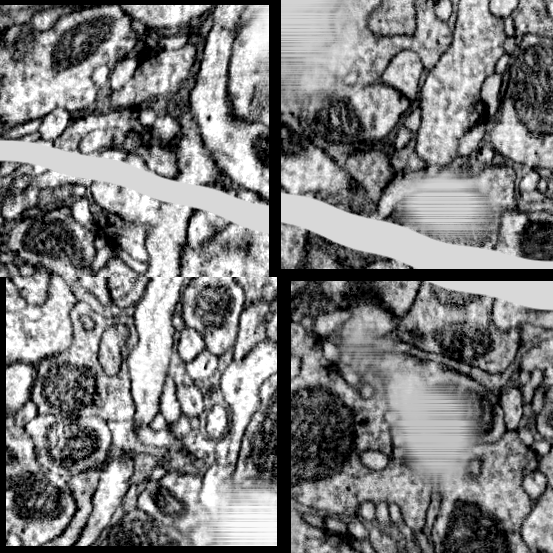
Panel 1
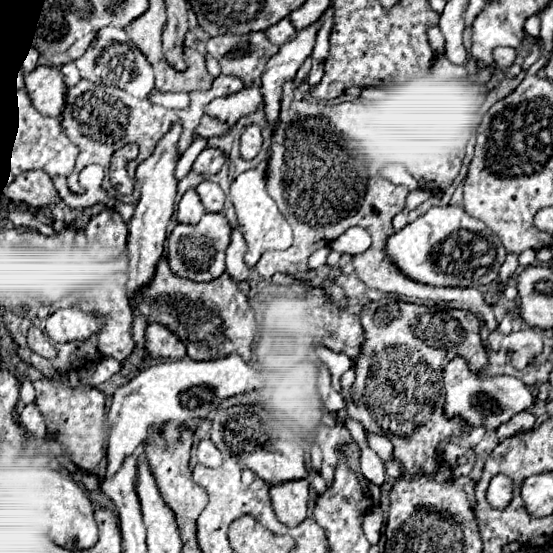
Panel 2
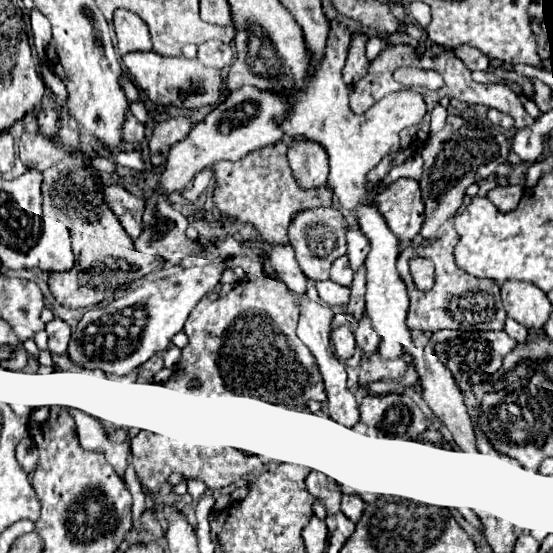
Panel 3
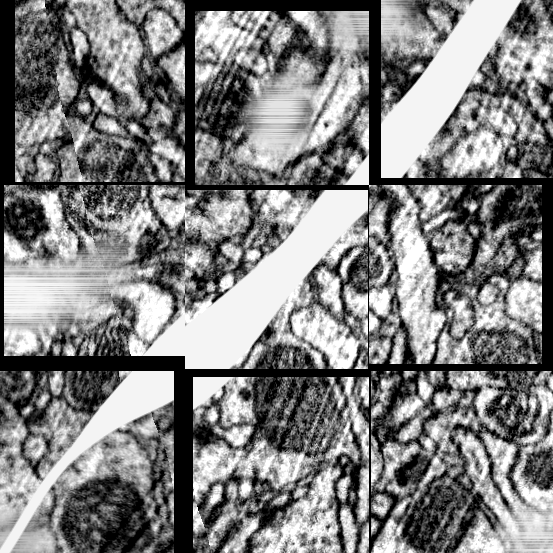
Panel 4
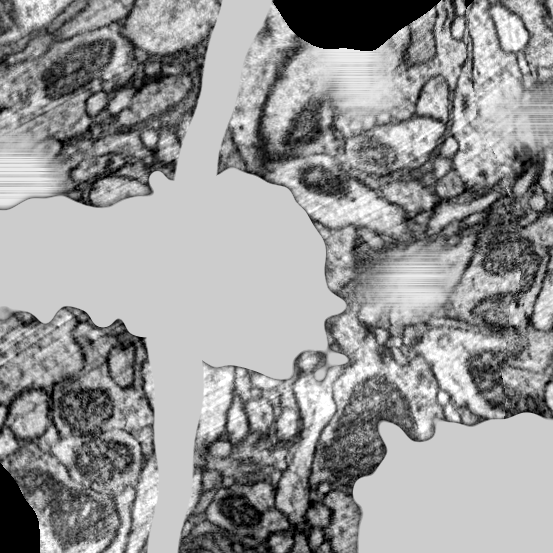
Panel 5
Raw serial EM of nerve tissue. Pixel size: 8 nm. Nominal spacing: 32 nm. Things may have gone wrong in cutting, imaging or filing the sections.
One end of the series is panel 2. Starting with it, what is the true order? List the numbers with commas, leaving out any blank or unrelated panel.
2, 4, 1, 5, 3

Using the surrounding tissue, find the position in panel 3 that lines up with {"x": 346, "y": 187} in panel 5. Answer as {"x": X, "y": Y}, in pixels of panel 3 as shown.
{"x": 222, "y": 121}

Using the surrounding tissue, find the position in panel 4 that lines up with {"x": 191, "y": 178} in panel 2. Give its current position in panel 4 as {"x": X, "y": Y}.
{"x": 389, "y": 326}

